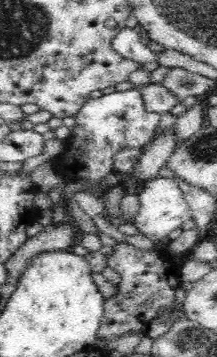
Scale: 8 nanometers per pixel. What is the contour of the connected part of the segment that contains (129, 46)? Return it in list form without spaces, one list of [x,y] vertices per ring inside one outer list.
[[[125,27],[116,34],[111,48],[115,54],[134,60],[136,63],[155,62],[157,60],[157,48],[152,47],[145,40],[139,28]]]

